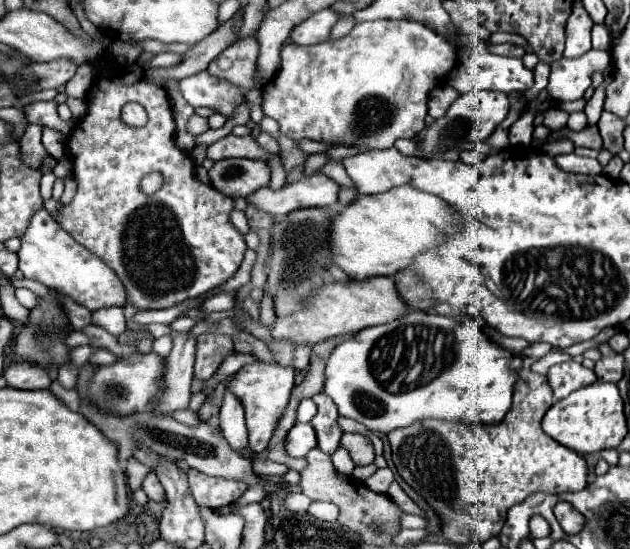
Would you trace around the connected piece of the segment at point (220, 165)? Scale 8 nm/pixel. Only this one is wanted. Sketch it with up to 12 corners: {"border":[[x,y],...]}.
{"border":[[221,160],[209,170],[211,186],[229,196],[269,184],[265,162]]}

